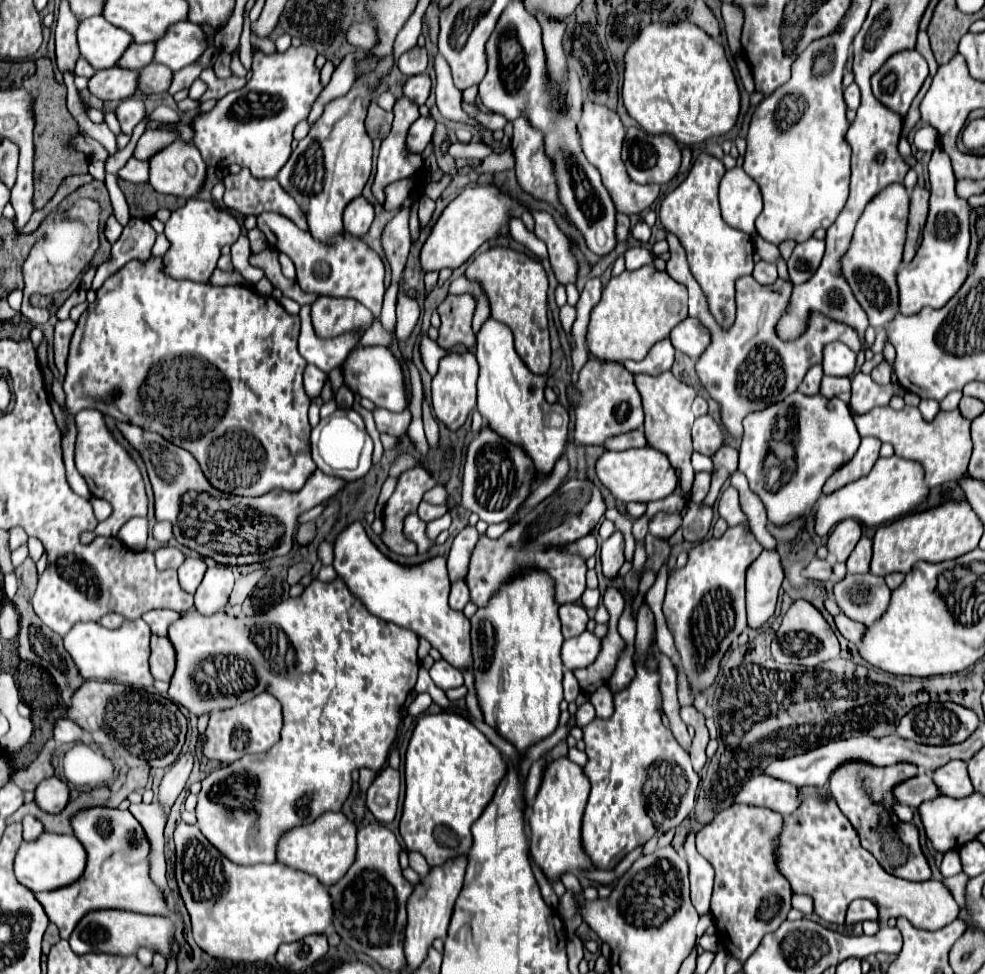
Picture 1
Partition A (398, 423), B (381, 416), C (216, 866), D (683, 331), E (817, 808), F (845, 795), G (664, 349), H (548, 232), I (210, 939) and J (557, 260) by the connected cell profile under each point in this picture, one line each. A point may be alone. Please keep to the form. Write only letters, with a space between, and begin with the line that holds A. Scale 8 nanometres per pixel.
A B
C I
D
E
F
G
H J

